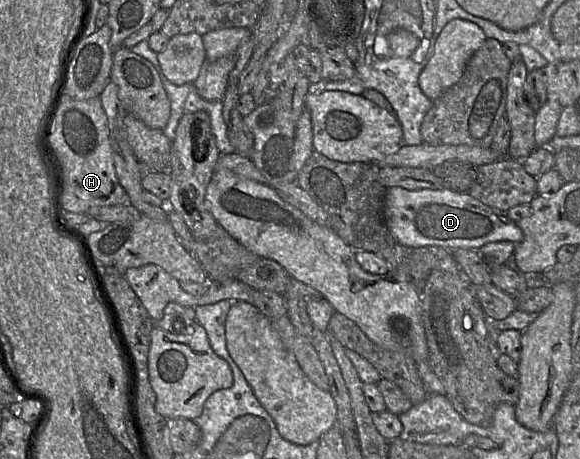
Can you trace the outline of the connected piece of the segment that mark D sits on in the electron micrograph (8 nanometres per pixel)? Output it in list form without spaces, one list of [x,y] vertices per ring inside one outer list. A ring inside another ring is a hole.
[[[402,187],[387,188],[383,216],[385,223],[394,236],[402,245],[410,247],[440,246],[449,250],[457,248],[477,249],[490,242],[510,241],[519,243],[524,234],[517,222],[507,216],[507,211],[494,209],[466,192],[456,192],[450,189],[421,189],[408,190]]]

